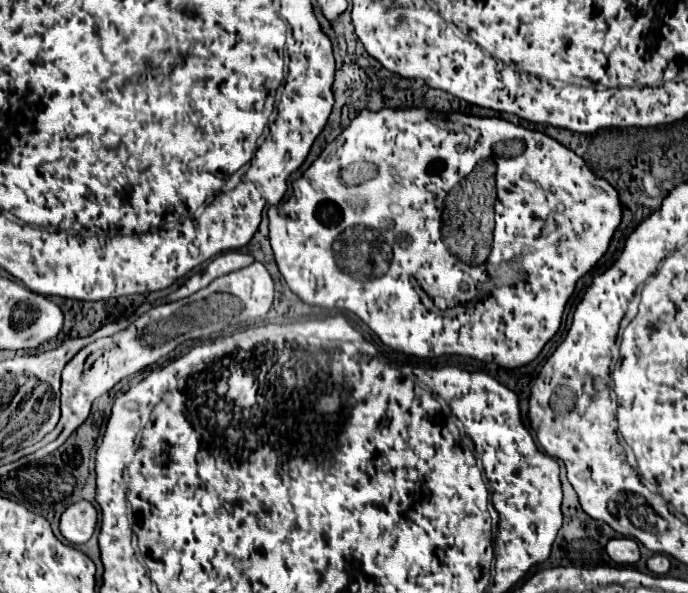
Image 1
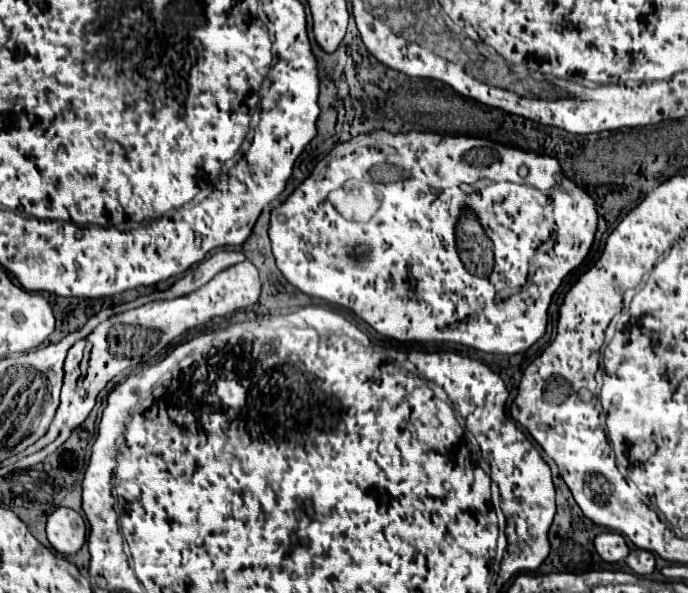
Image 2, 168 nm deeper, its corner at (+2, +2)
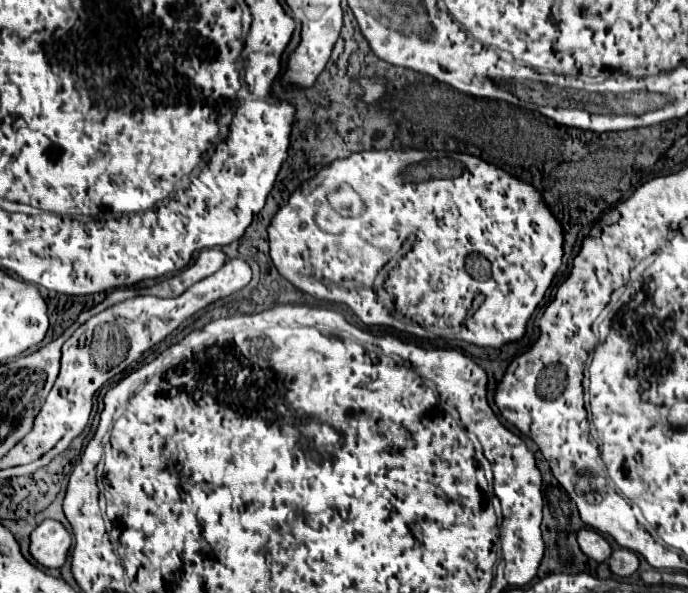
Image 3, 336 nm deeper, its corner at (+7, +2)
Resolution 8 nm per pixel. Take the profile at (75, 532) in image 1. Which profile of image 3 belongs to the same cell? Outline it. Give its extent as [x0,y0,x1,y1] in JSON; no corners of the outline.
[31,520,73,568]

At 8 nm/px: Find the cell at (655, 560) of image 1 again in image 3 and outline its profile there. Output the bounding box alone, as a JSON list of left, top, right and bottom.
[609,550,639,576]

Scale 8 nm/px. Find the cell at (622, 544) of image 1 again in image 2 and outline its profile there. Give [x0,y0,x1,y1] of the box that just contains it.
[594,532,628,564]

